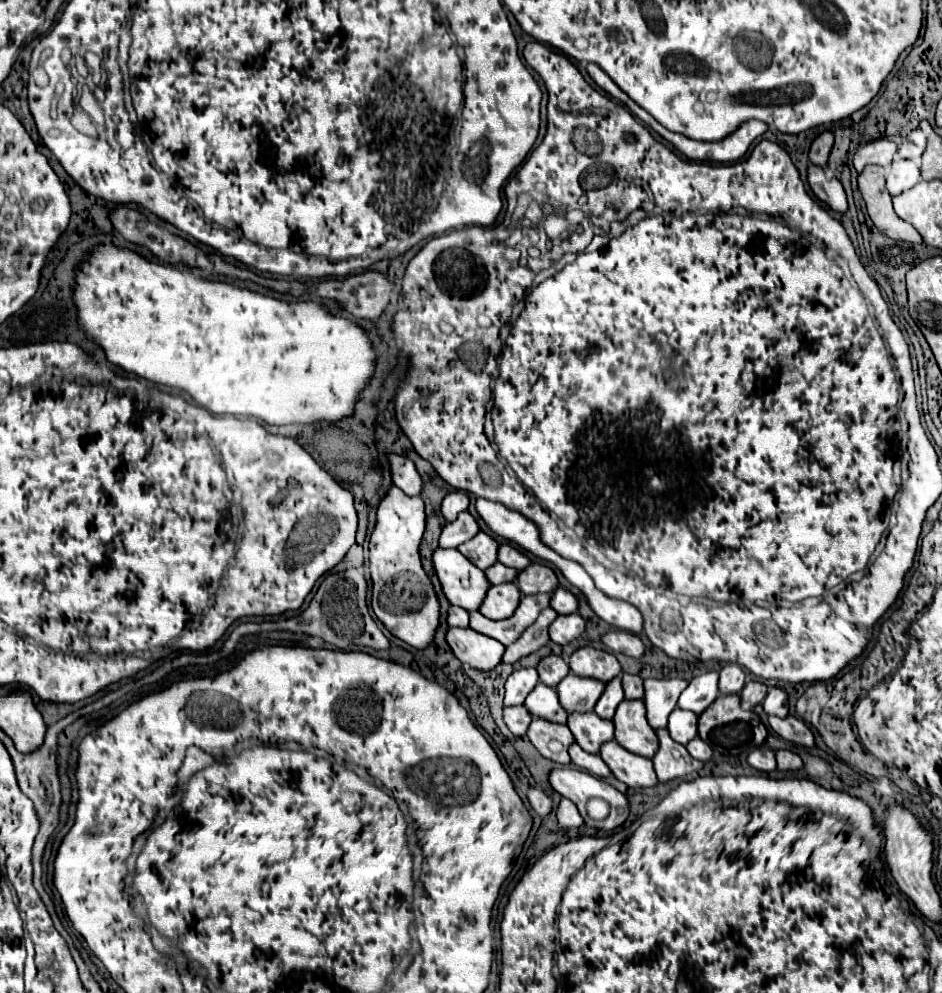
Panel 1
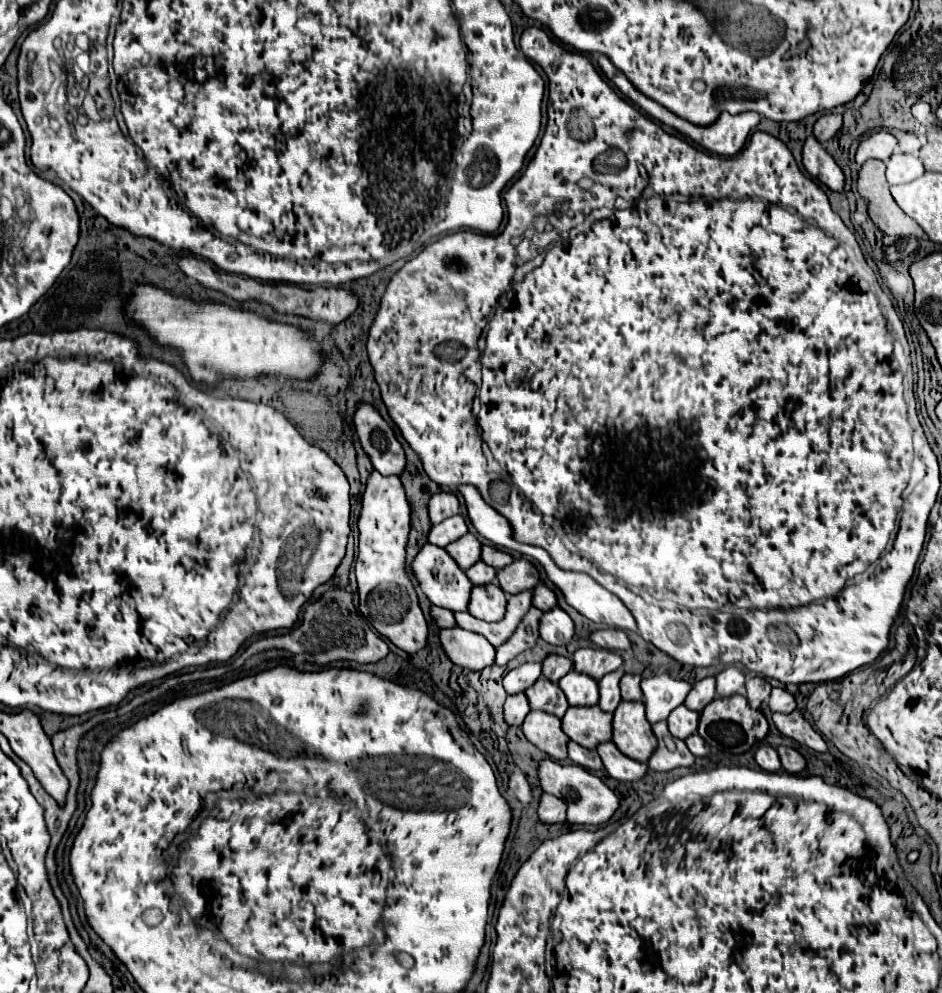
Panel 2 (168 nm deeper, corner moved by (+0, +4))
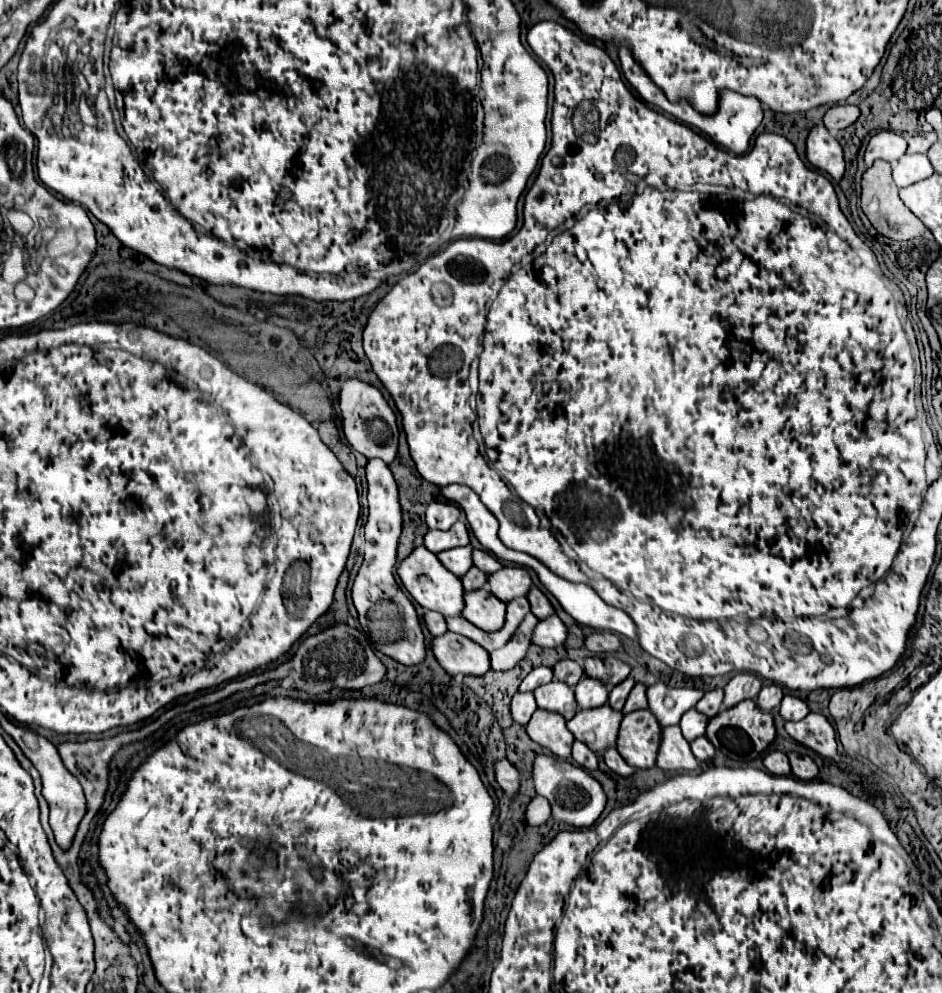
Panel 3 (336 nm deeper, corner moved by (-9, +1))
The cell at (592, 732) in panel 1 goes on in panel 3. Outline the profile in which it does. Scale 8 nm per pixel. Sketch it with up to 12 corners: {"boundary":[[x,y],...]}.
{"boundary":[[603,705],[567,721],[599,753],[615,745],[623,713]]}

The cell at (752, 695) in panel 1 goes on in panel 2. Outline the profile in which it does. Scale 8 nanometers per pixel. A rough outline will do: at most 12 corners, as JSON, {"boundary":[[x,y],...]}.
{"boundary":[[762,676],[746,682],[752,708],[768,700],[772,686]]}

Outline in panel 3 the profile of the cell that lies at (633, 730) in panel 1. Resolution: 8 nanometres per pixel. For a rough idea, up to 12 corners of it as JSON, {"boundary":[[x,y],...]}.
{"boundary":[[649,709],[627,713],[617,751],[639,769],[655,767],[661,725]]}

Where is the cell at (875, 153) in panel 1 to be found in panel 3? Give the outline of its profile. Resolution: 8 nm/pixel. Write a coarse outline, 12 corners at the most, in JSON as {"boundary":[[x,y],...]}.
{"boundary":[[893,131],[871,137],[865,163],[897,161],[907,149]]}

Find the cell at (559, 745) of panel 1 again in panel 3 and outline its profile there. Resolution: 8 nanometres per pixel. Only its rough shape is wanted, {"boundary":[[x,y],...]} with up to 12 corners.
{"boundary":[[537,709],[527,723],[535,743],[571,757],[575,737],[559,713]]}

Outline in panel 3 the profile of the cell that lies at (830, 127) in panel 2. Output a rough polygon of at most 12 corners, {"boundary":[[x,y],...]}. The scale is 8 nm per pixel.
{"boundary":[[835,105],[823,123],[831,133],[859,117],[857,105]]}

